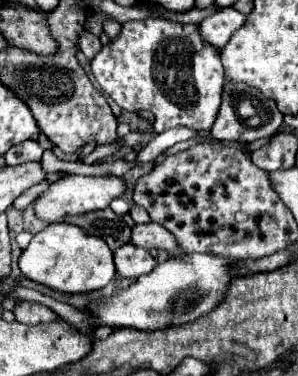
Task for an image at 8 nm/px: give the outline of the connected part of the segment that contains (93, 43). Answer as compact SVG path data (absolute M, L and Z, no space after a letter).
M82 30L82 32L80 32L80 40L78 40L78 48L82 50L82 54L84 54L88 60L92 60L92 56L102 48L102 44L100 44L98 36L94 36L94 34L88 32L88 30Z

